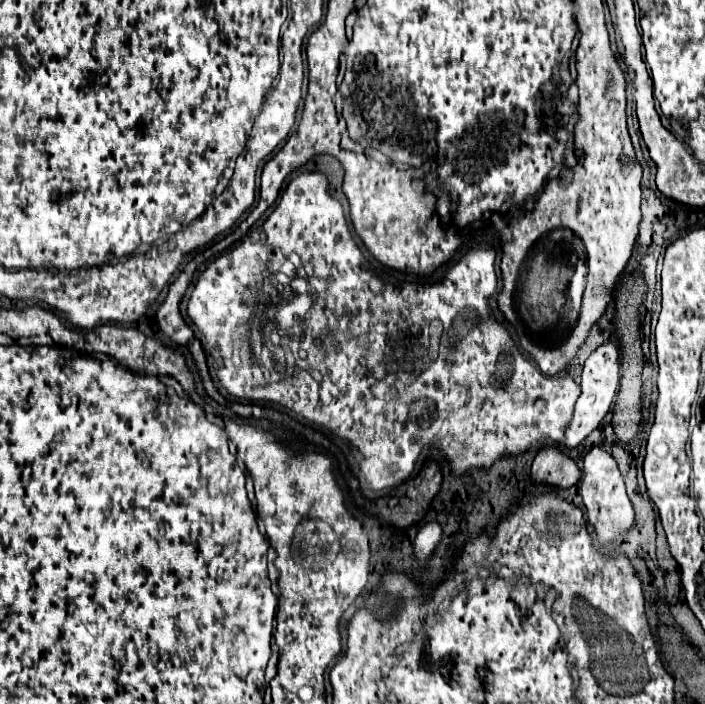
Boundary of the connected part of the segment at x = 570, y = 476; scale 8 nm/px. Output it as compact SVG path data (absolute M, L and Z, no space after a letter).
M544 447L538 451L532 463L530 477L534 483L544 483L554 489L568 489L578 481L580 469L568 455L554 447Z

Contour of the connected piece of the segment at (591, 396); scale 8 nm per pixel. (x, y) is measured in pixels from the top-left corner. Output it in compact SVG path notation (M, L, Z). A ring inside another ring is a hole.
M608 341L604 345L600 345L584 363L584 371L582 371L582 393L576 401L576 409L572 415L572 421L566 427L566 435L564 435L564 445L566 449L574 449L578 447L594 429L598 429L600 421L604 419L604 415L608 413L612 399L618 391L618 381L620 381L620 373L618 373L618 345L614 341Z

